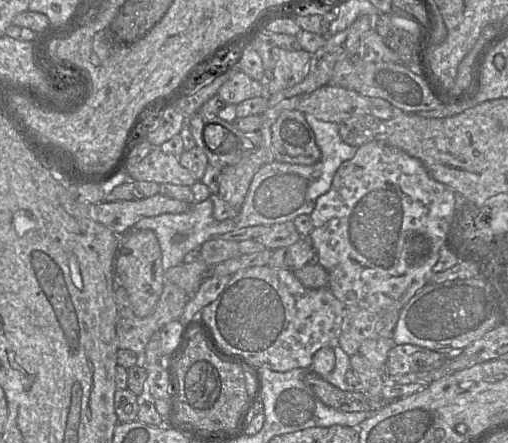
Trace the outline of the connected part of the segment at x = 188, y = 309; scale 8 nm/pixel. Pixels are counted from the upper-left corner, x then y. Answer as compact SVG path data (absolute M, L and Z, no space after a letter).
M207 276L193 297L190 297L184 311L178 321L181 322L182 328L190 326L200 319L202 310L214 302L223 292L232 276Z

